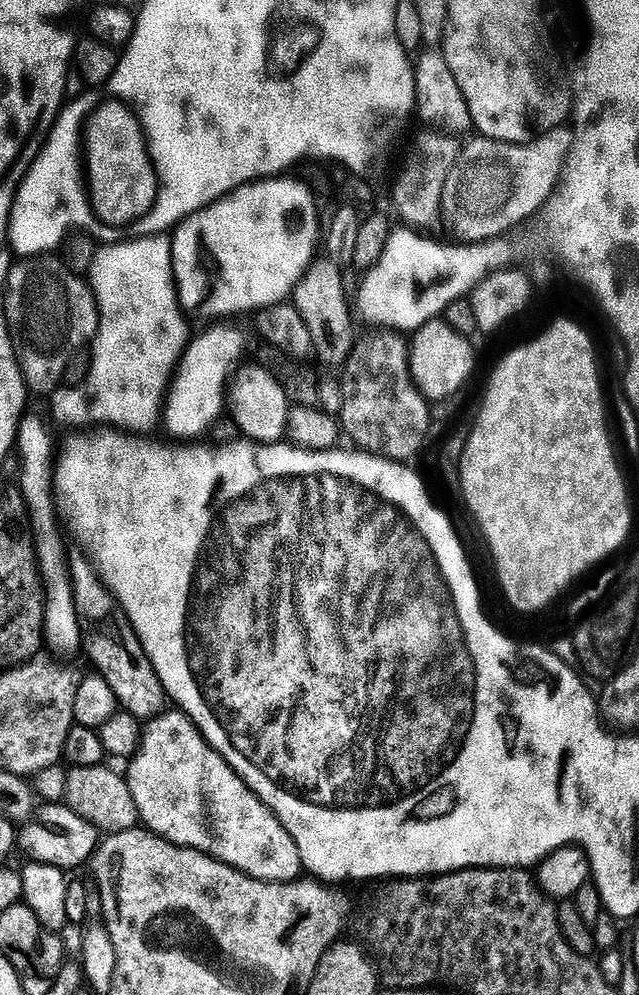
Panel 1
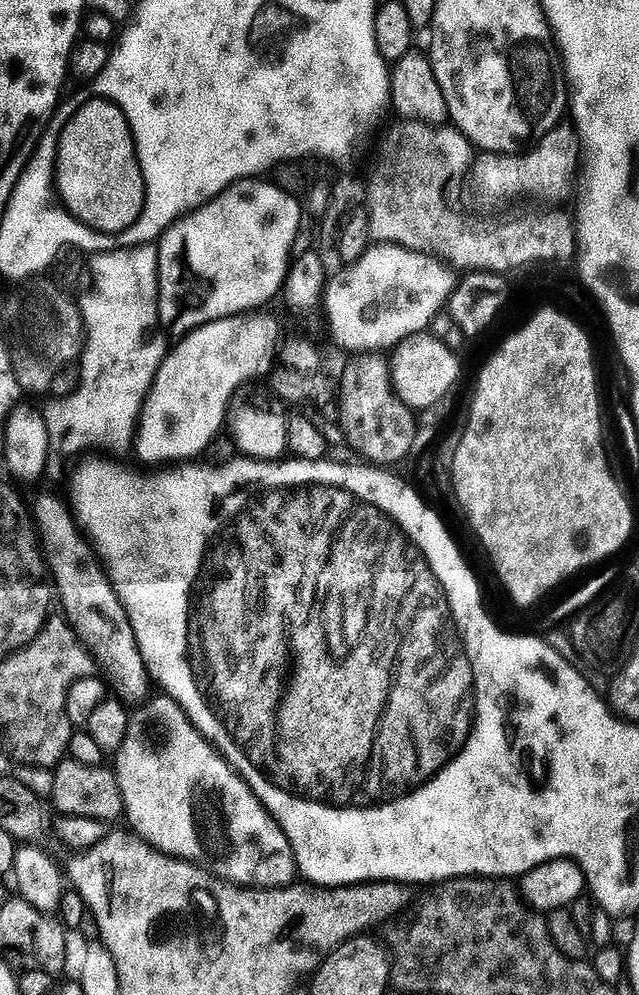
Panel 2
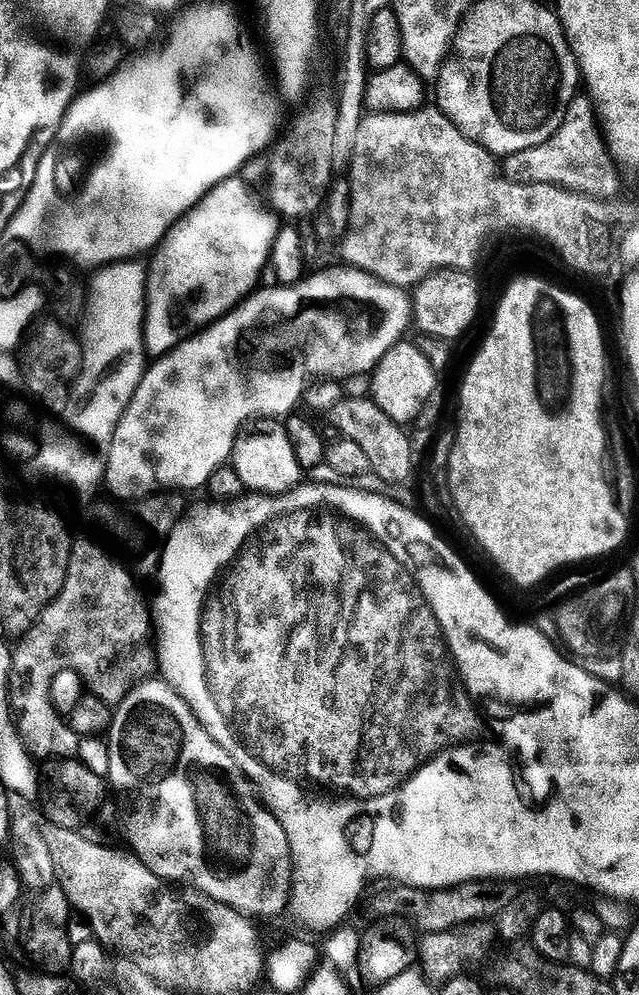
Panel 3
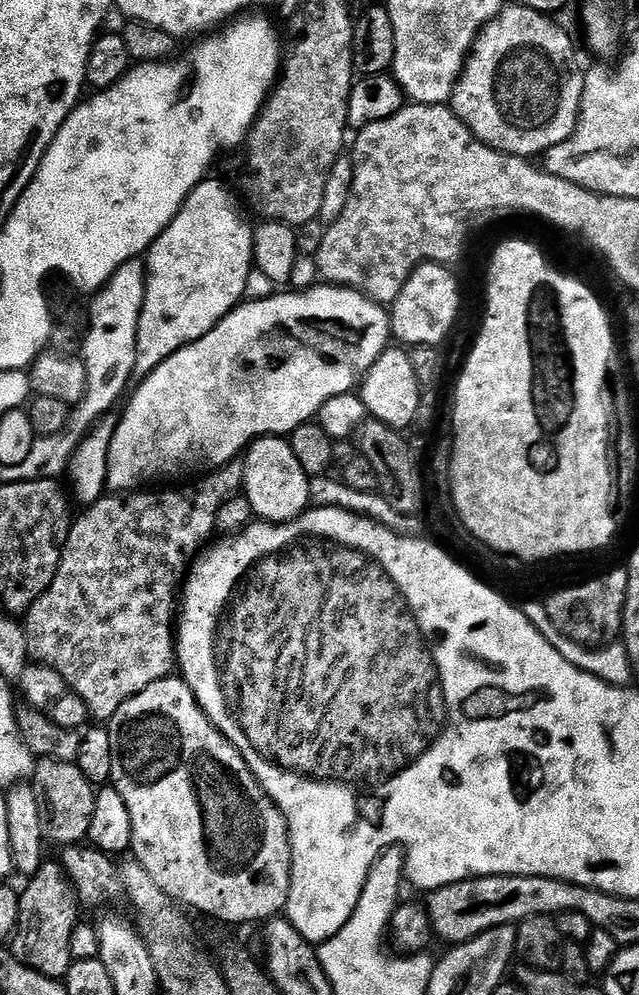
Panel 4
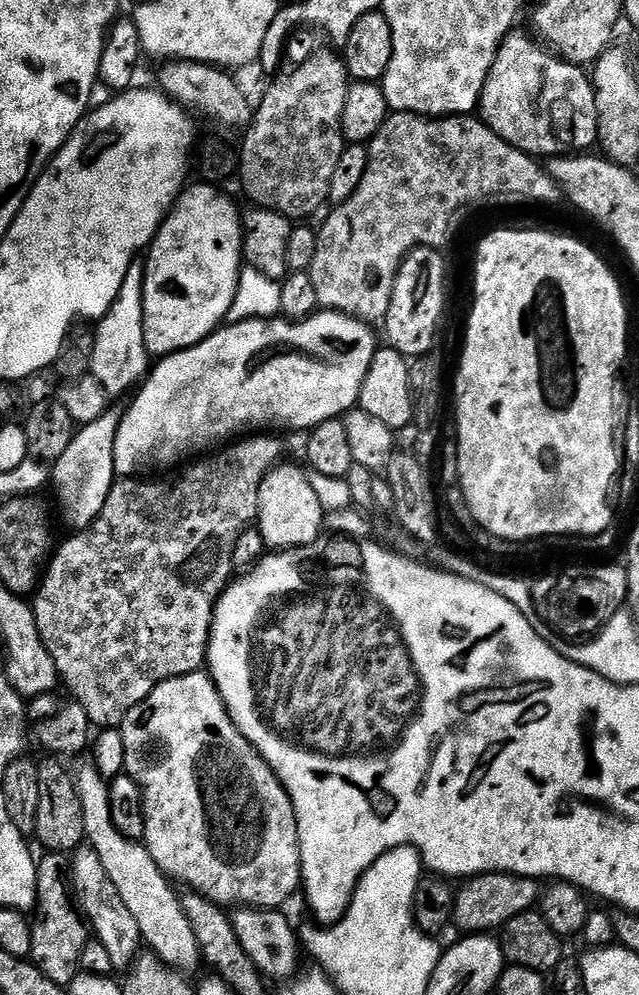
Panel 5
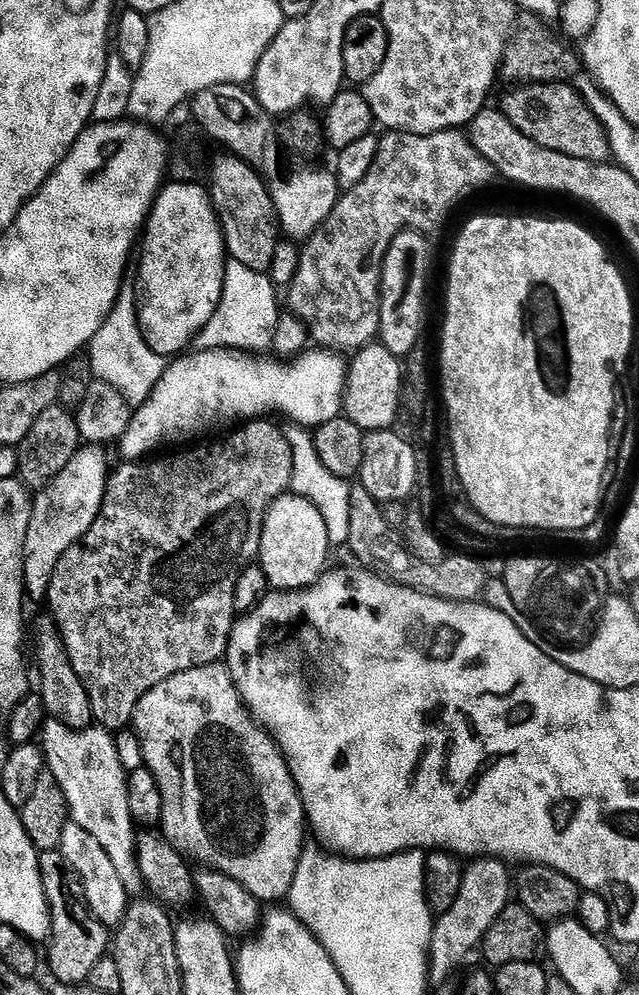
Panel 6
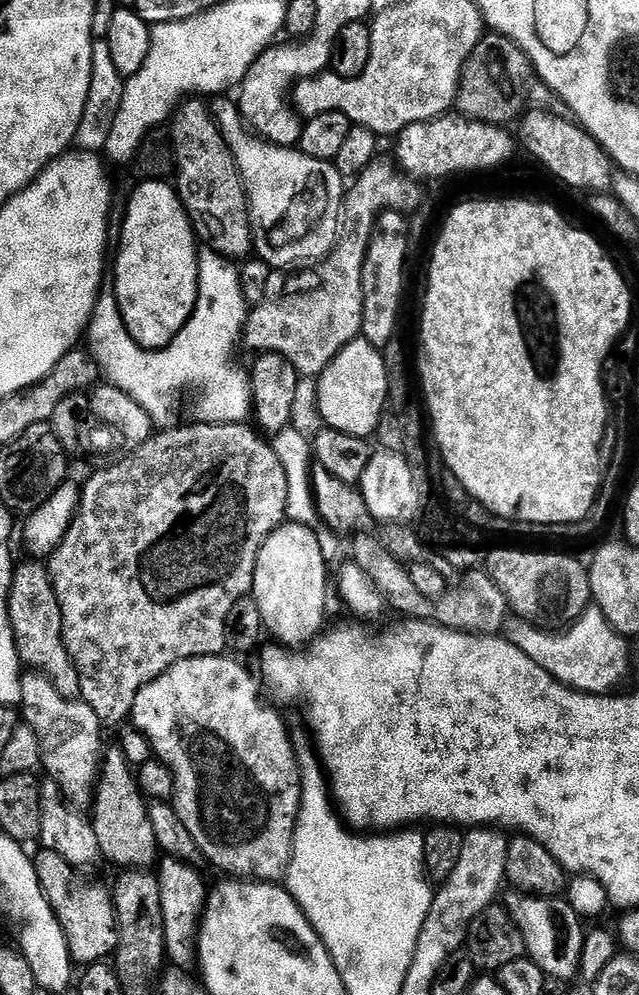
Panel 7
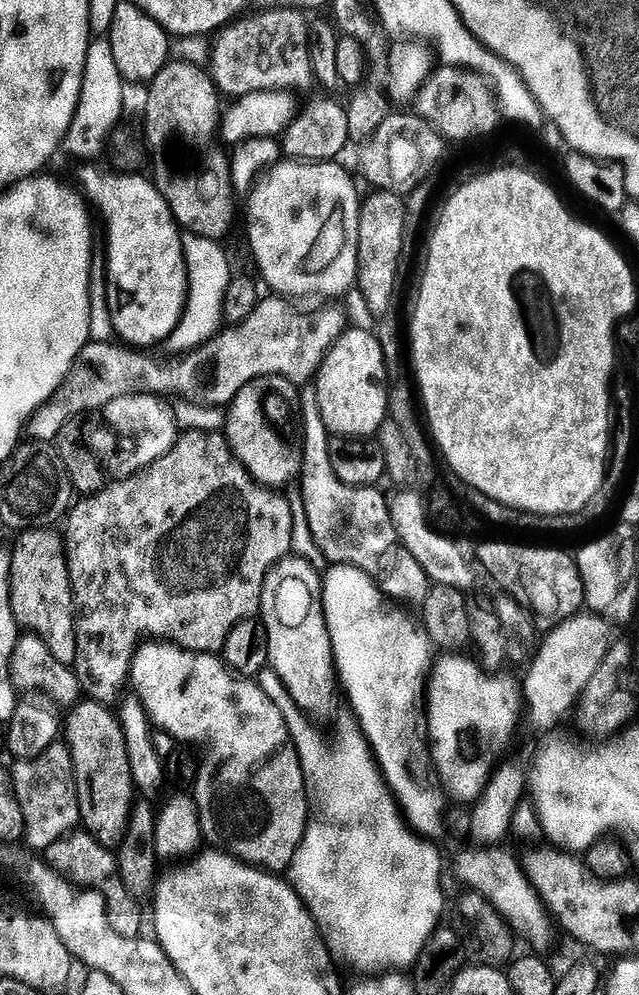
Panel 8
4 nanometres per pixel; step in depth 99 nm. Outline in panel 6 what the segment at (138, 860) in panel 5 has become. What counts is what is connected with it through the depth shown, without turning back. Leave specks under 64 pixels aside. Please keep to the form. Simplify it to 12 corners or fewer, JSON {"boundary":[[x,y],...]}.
{"boundary":[[43,721],[45,767],[71,823],[143,889],[113,733]]}

